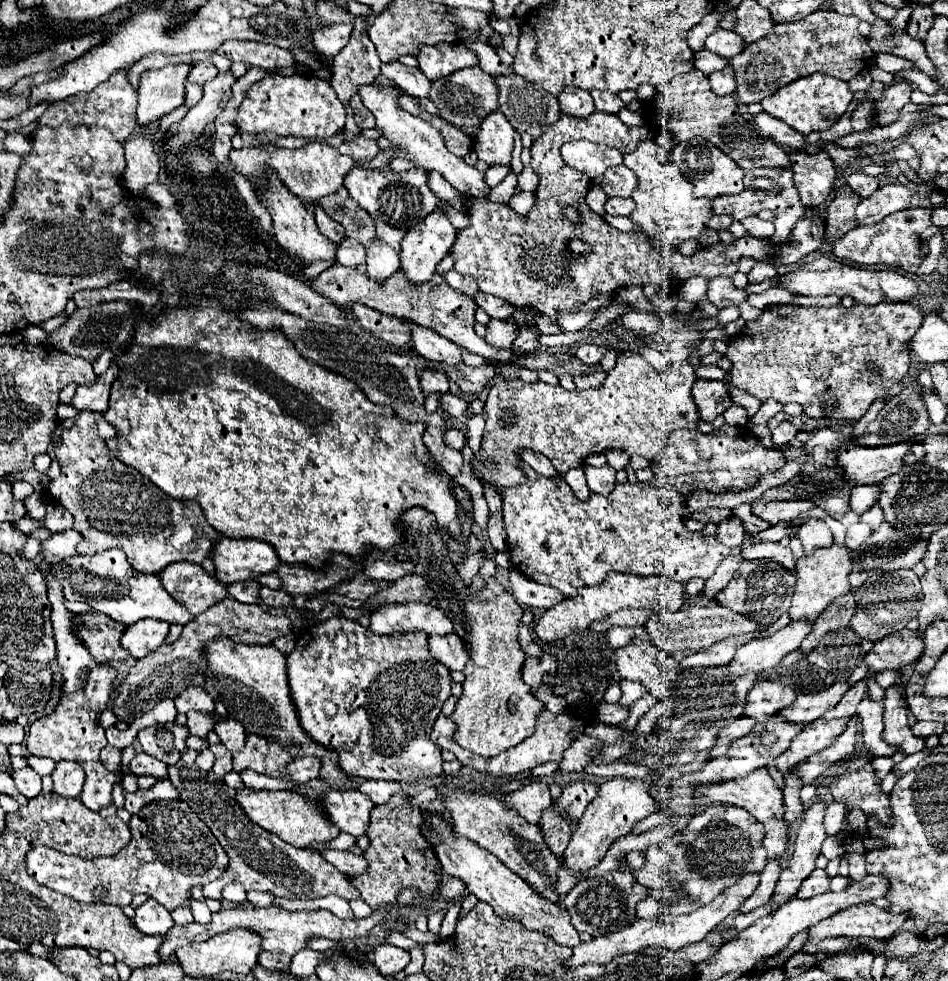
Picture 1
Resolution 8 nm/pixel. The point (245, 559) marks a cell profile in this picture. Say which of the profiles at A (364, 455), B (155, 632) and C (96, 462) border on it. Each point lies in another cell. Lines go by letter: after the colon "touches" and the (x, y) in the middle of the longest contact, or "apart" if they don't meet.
A: touches (257, 539)
B: apart
C: touches (214, 545)

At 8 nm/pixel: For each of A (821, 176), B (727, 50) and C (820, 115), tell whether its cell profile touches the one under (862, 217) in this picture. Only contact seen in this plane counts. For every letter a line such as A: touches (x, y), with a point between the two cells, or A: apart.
A: apart
B: apart
C: apart

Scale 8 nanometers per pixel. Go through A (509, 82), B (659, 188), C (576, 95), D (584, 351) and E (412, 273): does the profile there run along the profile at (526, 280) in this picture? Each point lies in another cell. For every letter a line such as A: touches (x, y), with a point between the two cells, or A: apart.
A: touches (546, 125)
B: touches (637, 144)
C: touches (576, 115)
D: apart
E: touches (454, 241)

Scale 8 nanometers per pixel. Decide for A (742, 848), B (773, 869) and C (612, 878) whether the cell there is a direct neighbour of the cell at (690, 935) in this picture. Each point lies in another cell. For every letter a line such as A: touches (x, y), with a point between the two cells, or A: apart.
A: touches (714, 897)
B: touches (751, 894)
C: touches (615, 931)

